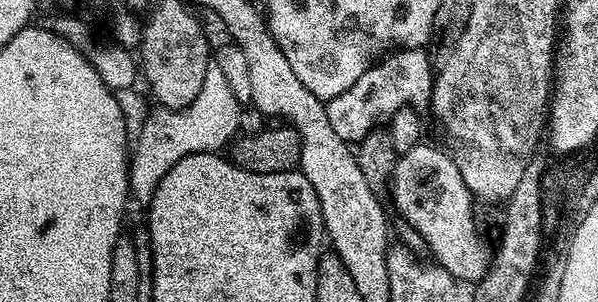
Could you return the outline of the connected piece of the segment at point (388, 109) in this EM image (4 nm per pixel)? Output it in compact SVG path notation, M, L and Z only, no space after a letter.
M425 48L399 49L371 65L364 75L360 75L360 79L356 79L356 83L352 83L352 87L348 87L348 91L329 98L326 110L336 135L340 135L340 139L347 143L363 141L373 129L389 122L390 116L400 111L400 107L422 107L425 101L427 104L432 97L430 61L431 54Z

